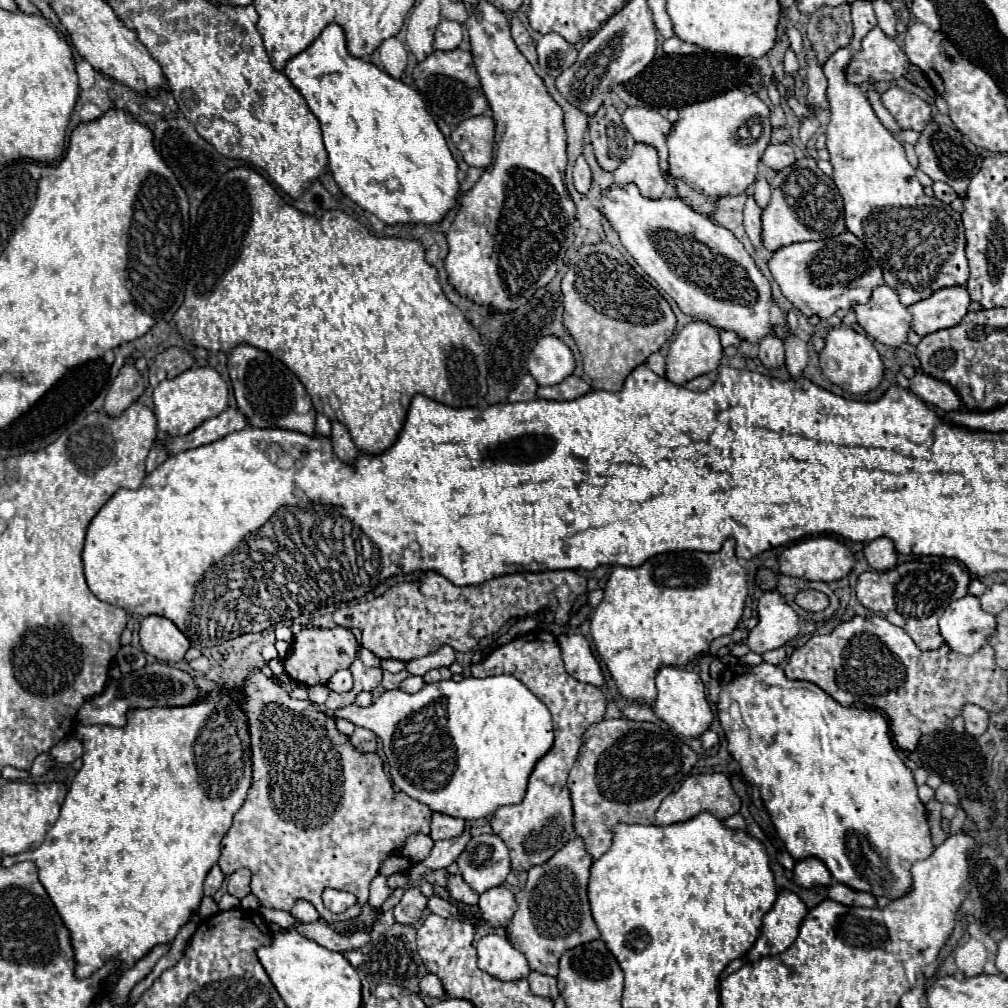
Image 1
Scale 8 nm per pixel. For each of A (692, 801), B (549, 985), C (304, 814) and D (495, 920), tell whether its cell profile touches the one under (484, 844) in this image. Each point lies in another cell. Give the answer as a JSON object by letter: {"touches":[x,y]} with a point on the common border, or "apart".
{"A":"apart","B":"apart","C":"apart","D":{"touches":[492,887]}}

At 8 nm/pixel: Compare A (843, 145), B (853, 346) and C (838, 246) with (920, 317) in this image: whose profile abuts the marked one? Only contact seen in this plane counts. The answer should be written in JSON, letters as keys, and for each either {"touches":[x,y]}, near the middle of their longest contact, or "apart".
{"A":{"touches":[936,291]},"B":"apart","C":"apart"}

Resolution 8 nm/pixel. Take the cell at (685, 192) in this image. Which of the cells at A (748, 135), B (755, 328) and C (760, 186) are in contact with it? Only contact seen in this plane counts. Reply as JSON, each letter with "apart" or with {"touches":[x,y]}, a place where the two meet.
{"A":{"touches":[691,187]},"B":{"touches":[690,205]},"C":"apart"}

